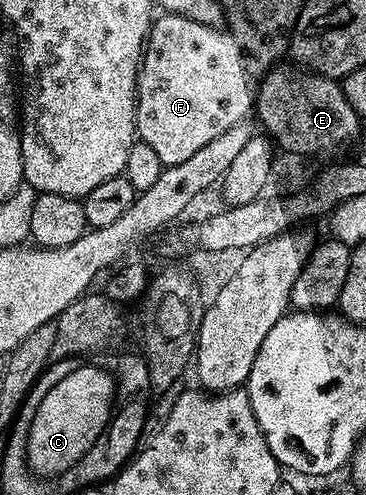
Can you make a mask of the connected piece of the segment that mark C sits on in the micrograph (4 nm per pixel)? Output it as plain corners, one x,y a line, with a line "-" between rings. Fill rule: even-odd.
79,365
68,377
61,379
36,407
32,418
31,433
27,443
27,461
30,469
39,477
62,475
66,470
77,468
93,449
94,443
103,438
109,428
112,412
116,407
116,380
105,366
86,367

